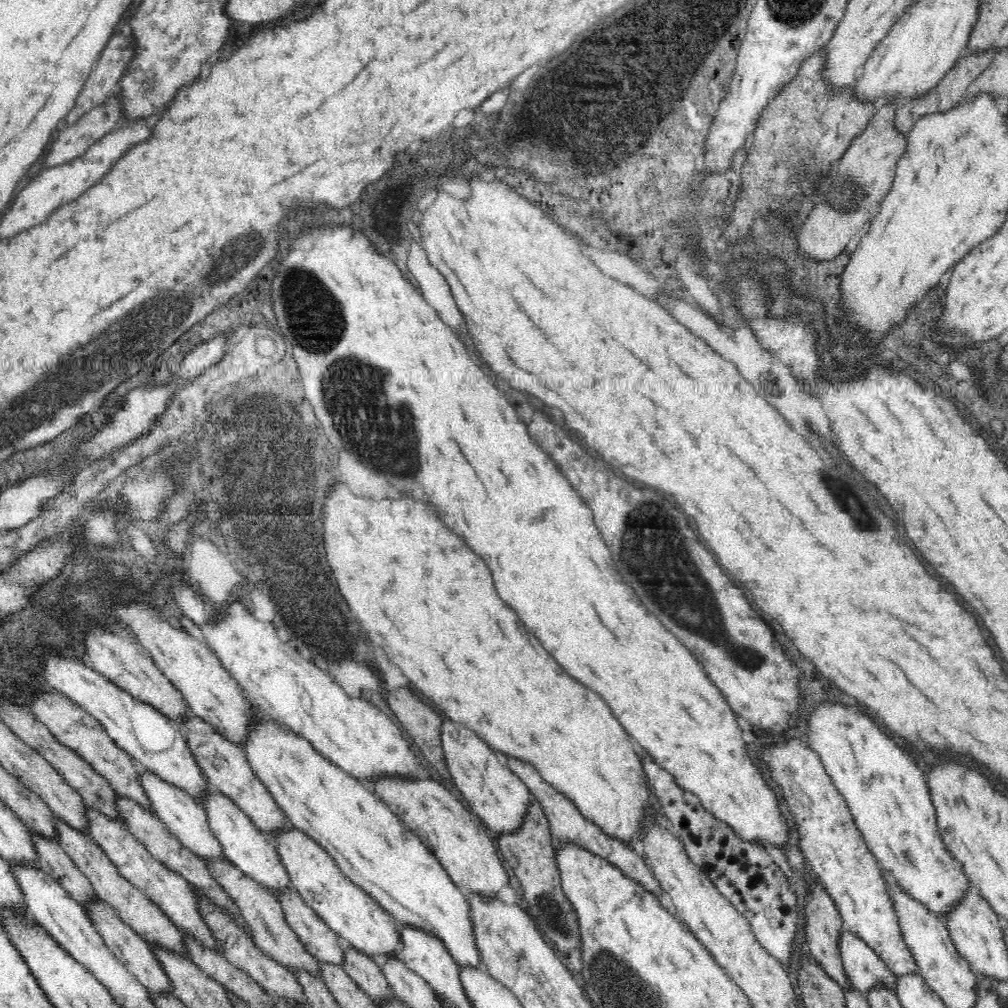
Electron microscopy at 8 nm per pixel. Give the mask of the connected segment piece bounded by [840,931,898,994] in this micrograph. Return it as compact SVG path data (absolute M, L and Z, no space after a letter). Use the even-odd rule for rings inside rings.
M843 931L840 936L844 971L855 990L866 994L878 986L897 994L898 975L875 954L875 951L859 936Z

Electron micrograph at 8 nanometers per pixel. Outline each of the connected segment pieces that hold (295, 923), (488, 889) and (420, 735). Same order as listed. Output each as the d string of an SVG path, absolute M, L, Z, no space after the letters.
M291 888L288 893L276 897L282 904L291 930L321 964L344 969L346 948L344 942L300 899L298 892Z
M418 778L418 780L378 780L373 792L399 816L442 863L452 882L469 895L496 899L498 892L508 886L506 865L502 865L498 852L488 838L479 817L466 809L440 780Z
M381 680L380 690L388 691L388 697L385 698L386 703L396 715L403 728L406 729L406 732L410 734L412 740L414 740L413 747L419 752L419 755L432 764L433 774L439 778L444 778L444 780L450 780L450 769L448 769L448 765L446 764L442 748L442 720L438 714L436 714L434 709L422 702L422 699L419 700L408 687L398 687L388 690L384 681Z

